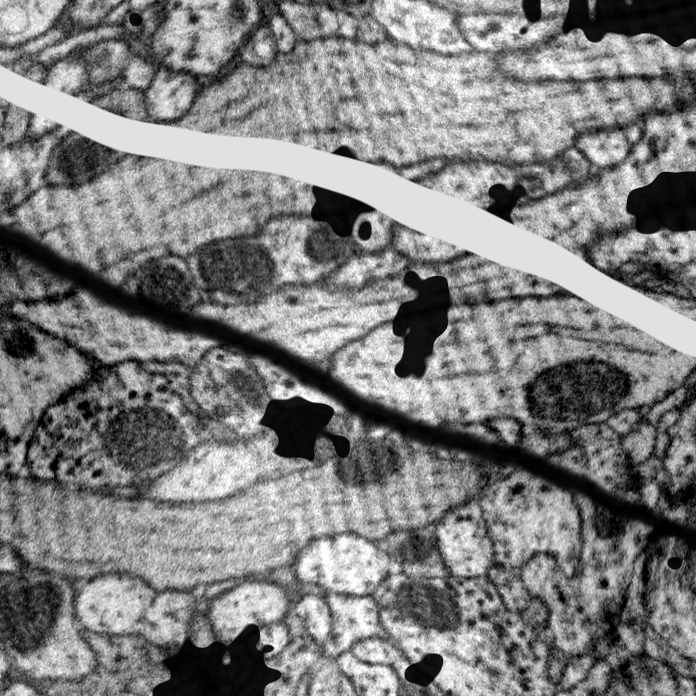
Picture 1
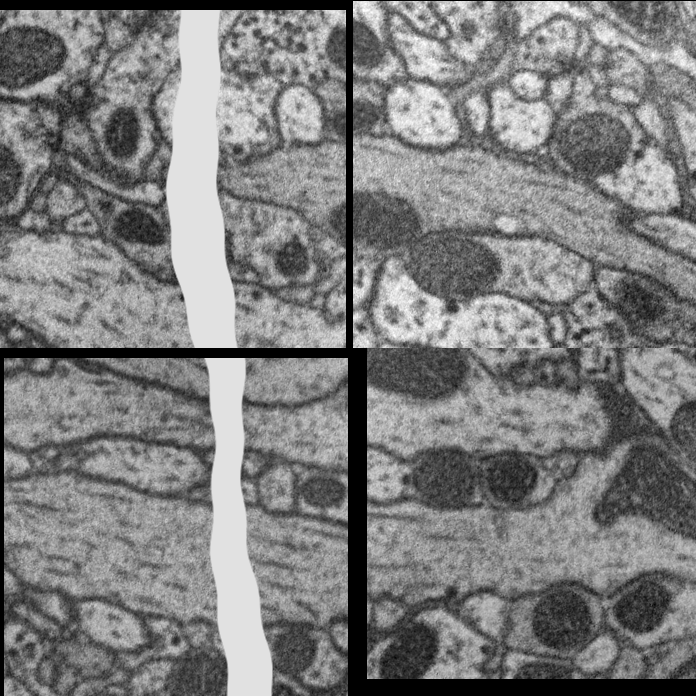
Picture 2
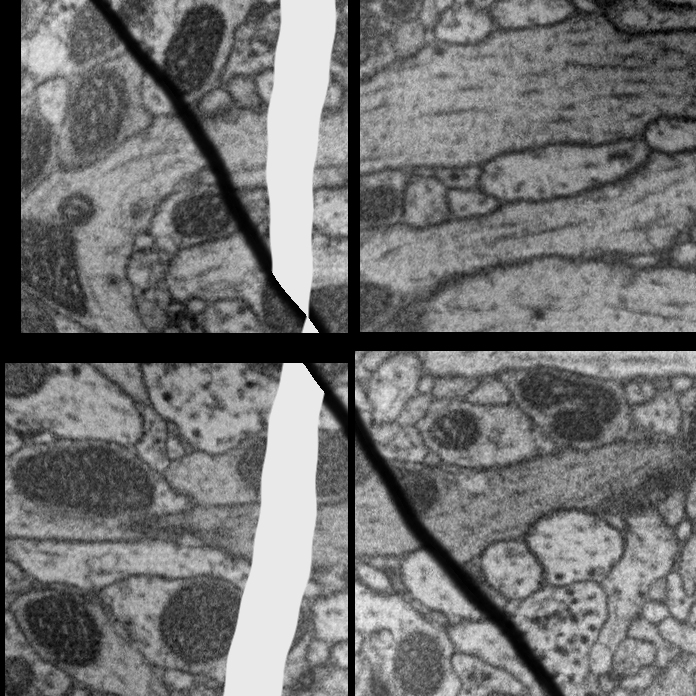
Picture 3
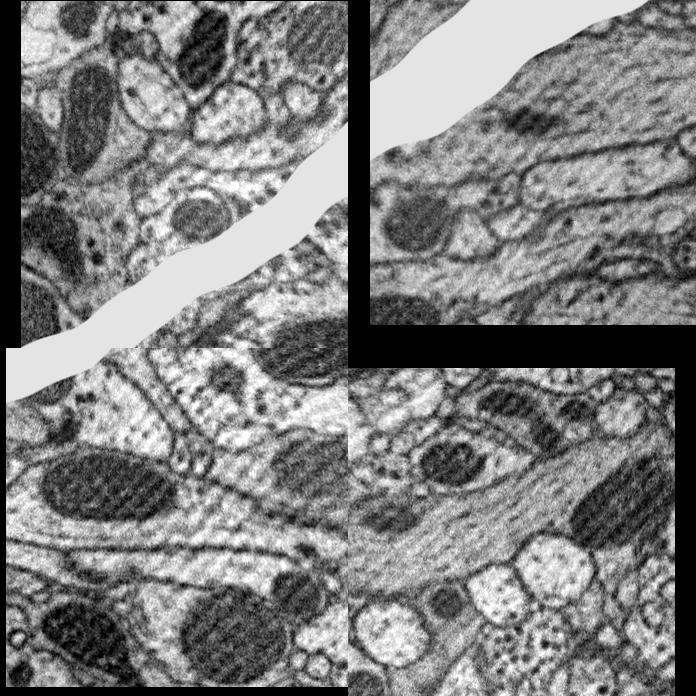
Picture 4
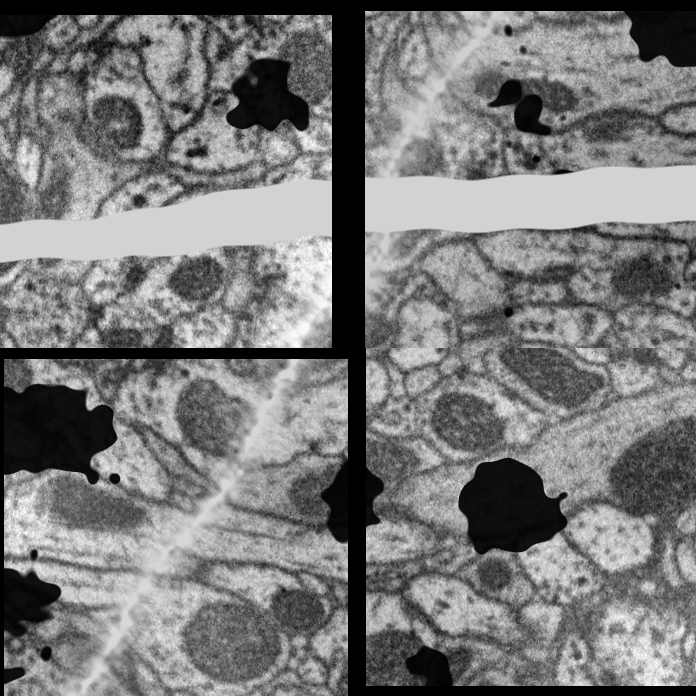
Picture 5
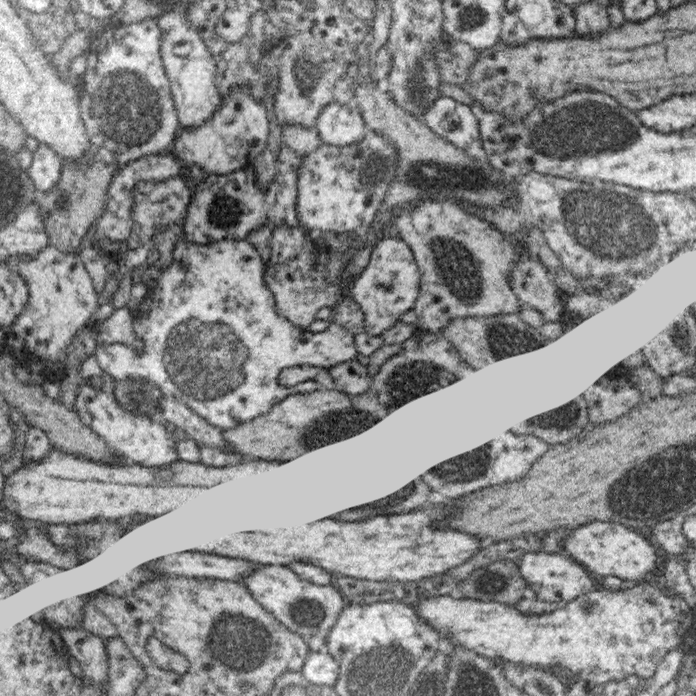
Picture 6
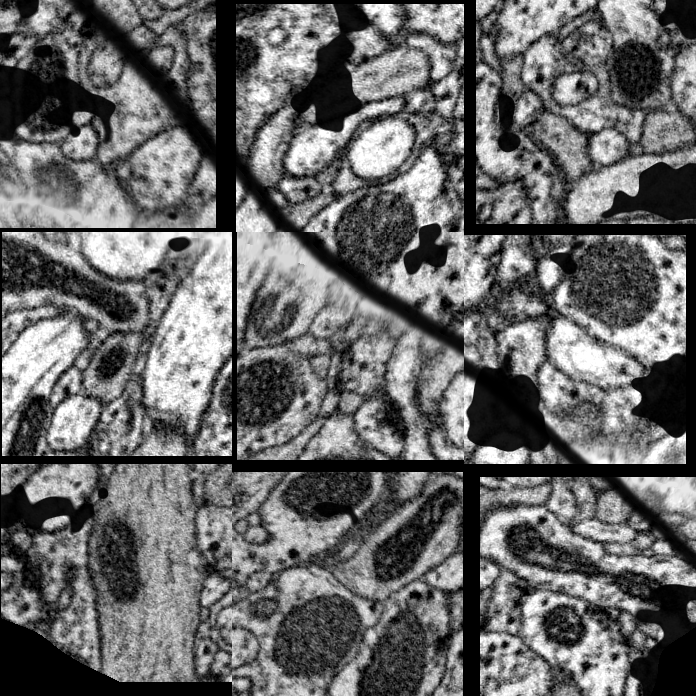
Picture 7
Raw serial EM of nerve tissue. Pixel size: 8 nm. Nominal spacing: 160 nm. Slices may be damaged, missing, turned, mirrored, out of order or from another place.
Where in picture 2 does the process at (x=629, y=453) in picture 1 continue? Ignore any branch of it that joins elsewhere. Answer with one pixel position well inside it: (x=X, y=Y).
(x=64, y=199)

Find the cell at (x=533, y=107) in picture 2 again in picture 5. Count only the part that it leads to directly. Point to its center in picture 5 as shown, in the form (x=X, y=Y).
(x=387, y=645)

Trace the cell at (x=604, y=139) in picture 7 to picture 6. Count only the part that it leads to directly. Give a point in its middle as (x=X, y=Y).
(x=46, y=166)

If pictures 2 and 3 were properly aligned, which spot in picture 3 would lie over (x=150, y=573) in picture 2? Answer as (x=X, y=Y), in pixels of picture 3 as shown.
(x=476, y=75)

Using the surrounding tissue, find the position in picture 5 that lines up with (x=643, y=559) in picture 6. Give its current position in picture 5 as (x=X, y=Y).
(x=660, y=550)

